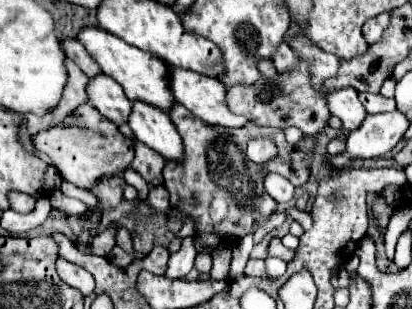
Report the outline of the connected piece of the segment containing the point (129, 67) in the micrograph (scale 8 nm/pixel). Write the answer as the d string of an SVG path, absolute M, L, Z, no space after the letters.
M85 26L79 30L77 40L85 46L85 50L95 58L95 62L99 64L99 68L109 74L111 78L115 78L129 100L143 100L143 102L151 102L153 106L161 108L161 110L169 110L173 106L173 98L171 92L167 90L167 64L159 58L155 58L153 54L147 54L127 42L123 42L119 36L111 36L107 30L97 28L97 26Z

